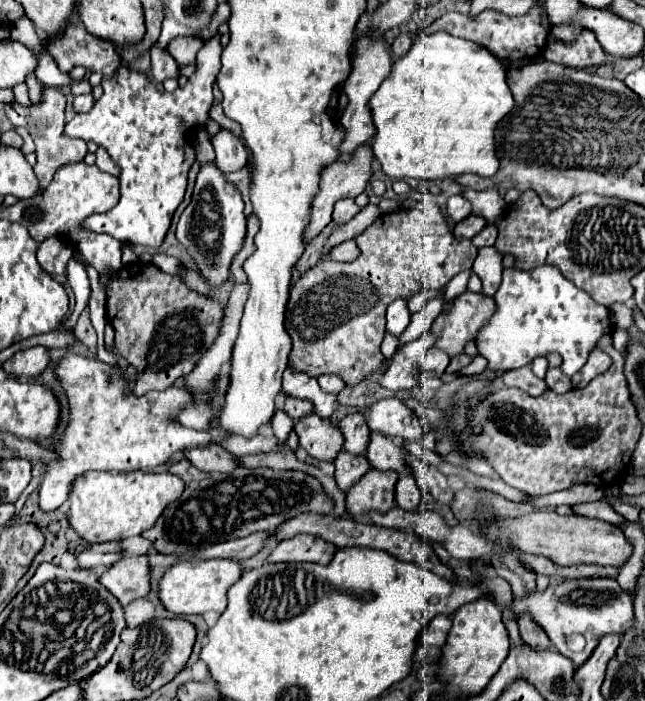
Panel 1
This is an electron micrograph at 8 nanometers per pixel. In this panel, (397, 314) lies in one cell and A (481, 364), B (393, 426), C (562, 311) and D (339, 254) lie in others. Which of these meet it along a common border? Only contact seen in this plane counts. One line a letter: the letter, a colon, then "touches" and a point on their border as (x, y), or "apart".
A: apart
B: apart
C: apart
D: apart

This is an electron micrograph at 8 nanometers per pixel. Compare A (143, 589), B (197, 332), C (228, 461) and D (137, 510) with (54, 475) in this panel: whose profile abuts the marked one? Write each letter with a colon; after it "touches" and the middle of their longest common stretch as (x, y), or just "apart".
A: apart
B: touches (148, 390)
C: touches (199, 447)
D: touches (106, 471)

